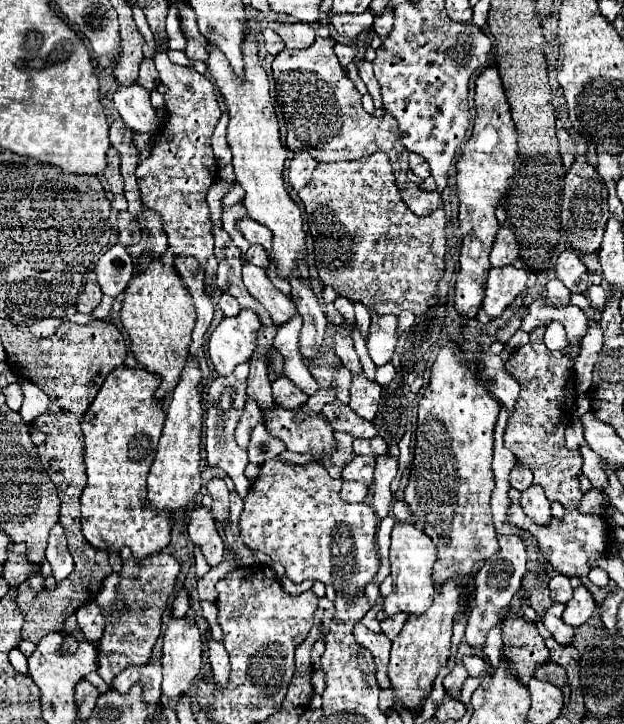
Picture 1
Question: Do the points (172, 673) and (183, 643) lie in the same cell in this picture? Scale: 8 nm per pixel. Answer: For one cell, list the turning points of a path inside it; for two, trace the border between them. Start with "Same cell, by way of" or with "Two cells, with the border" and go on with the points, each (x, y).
Same cell, by way of (180, 658)

